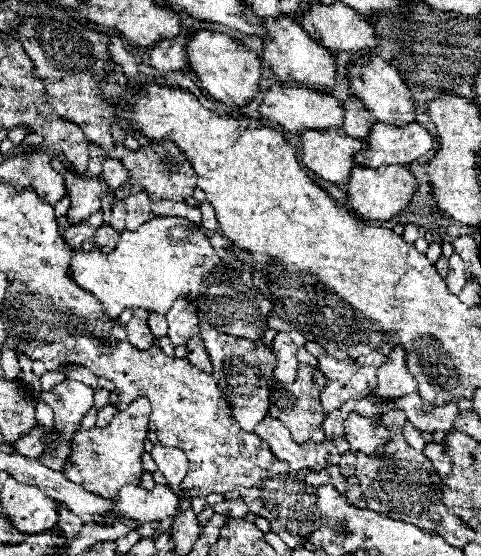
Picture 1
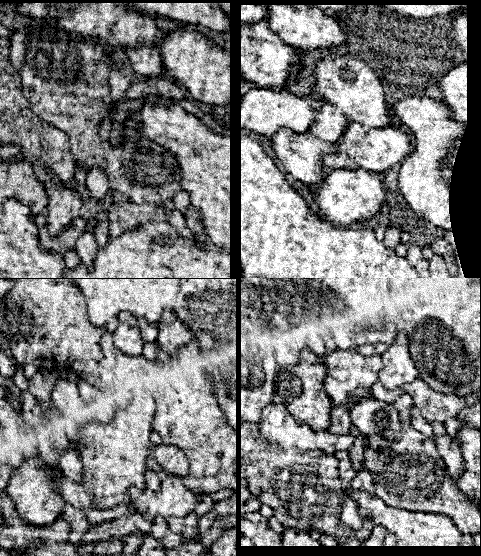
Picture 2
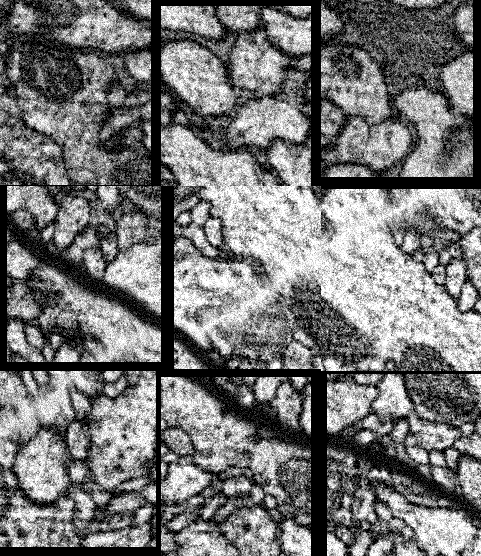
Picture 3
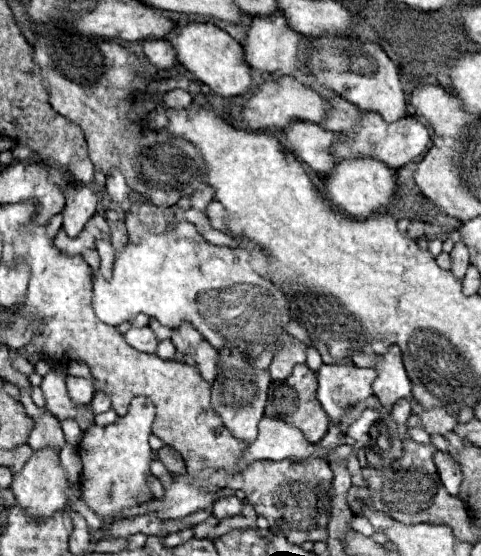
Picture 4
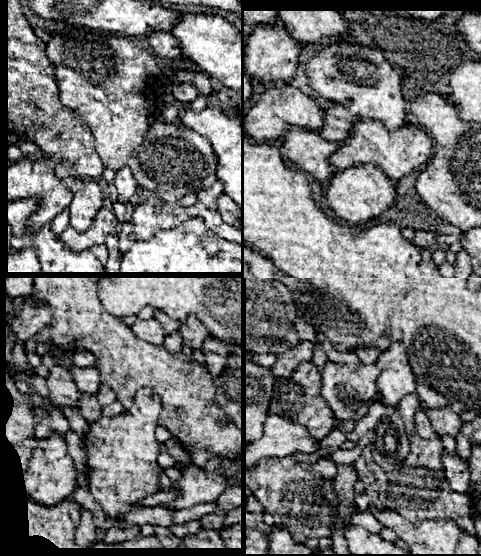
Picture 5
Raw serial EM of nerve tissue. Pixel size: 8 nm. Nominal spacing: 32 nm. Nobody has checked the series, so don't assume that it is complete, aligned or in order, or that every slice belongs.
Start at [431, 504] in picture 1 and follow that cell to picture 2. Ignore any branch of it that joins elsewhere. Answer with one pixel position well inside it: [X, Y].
[414, 478]

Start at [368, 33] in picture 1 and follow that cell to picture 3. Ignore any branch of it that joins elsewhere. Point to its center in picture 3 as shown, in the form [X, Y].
[297, 37]

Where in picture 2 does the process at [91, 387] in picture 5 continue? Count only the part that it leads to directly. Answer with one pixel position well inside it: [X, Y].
[65, 396]

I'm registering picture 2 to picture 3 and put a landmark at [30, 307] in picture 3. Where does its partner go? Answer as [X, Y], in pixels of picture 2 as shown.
[4, 337]

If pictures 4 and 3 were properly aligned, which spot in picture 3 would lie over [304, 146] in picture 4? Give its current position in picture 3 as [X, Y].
[283, 165]

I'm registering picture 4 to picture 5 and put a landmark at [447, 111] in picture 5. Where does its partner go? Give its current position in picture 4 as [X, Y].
[444, 101]

